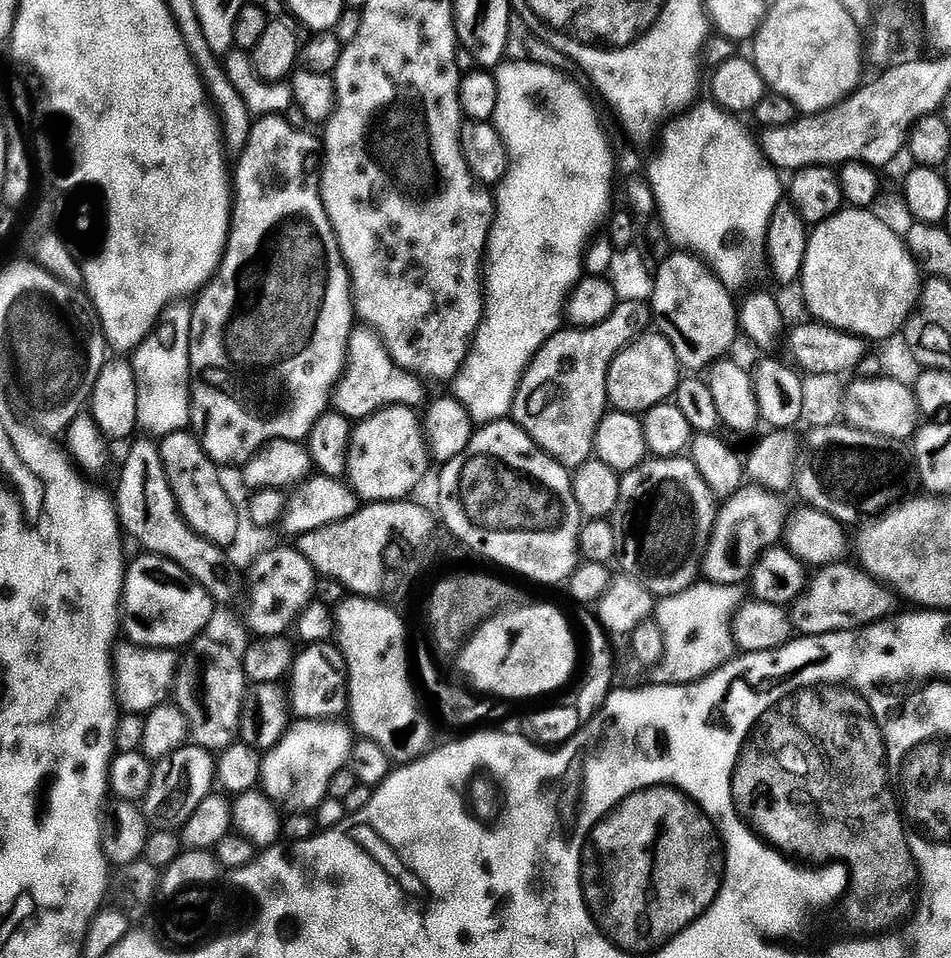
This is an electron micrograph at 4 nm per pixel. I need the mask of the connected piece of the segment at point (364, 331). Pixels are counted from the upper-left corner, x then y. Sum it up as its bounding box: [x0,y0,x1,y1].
[330,326,413,422]

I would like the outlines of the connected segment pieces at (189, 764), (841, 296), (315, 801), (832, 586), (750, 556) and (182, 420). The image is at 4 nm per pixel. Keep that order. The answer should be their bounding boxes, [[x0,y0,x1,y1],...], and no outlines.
[[139,743,216,833],[798,207,922,342],[259,719,354,813],[790,562,898,638],[702,486,790,584],[131,302,193,438]]

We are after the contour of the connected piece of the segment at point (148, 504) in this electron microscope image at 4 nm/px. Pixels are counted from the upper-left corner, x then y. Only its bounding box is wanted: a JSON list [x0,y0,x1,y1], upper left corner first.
[114,438,226,581]

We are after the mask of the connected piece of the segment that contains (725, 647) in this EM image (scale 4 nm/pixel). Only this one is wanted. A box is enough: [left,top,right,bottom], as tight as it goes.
[651,586,737,684]

